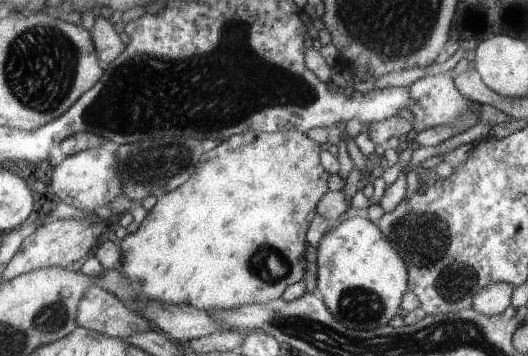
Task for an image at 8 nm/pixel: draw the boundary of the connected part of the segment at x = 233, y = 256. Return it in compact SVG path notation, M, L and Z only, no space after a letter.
M248 130L218 143L218 147L204 155L194 174L187 178L187 182L183 183L183 186L161 196L155 203L155 207L147 213L147 217L139 225L139 229L135 233L127 233L124 239L119 239L121 266L118 270L122 271L129 287L135 291L135 297L143 303L141 309L131 307L130 310L134 311L135 315L144 318L145 311L151 303L172 306L191 305L193 308L206 310L207 312L211 309L229 311L229 309L245 307L249 304L272 302L281 298L292 285L302 281L305 267L307 267L305 265L305 245L307 245L305 243L305 233L307 233L307 229L310 229L310 224L314 222L315 209L317 209L319 199L327 193L327 179L329 179L329 173L319 163L319 147L320 145L317 145L313 139L309 139L301 131L267 133Z

